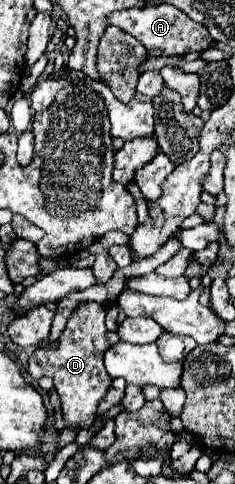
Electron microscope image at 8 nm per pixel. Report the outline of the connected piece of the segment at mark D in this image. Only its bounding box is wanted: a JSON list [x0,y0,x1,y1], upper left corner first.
[27,301,113,431]

